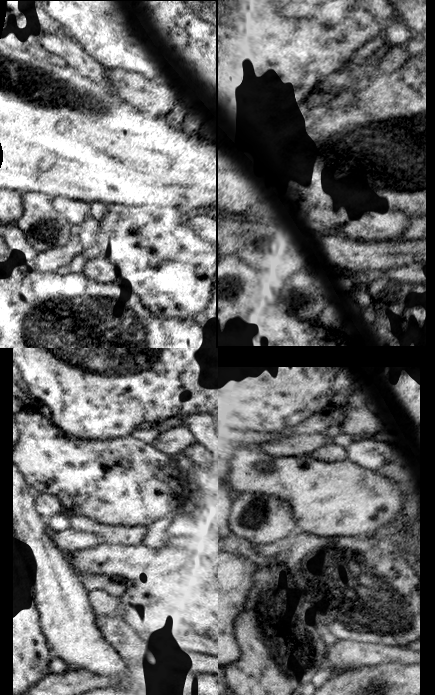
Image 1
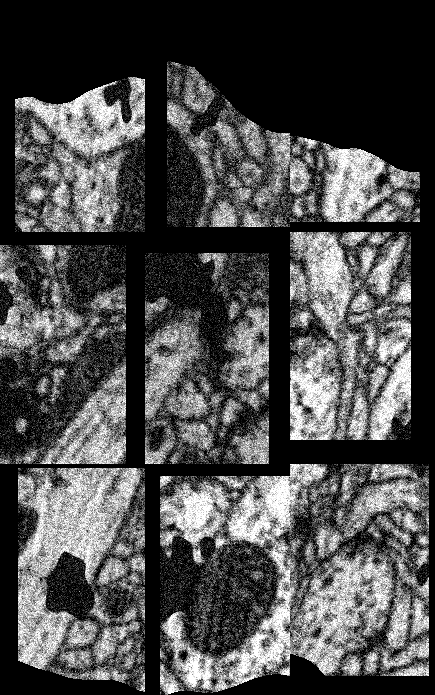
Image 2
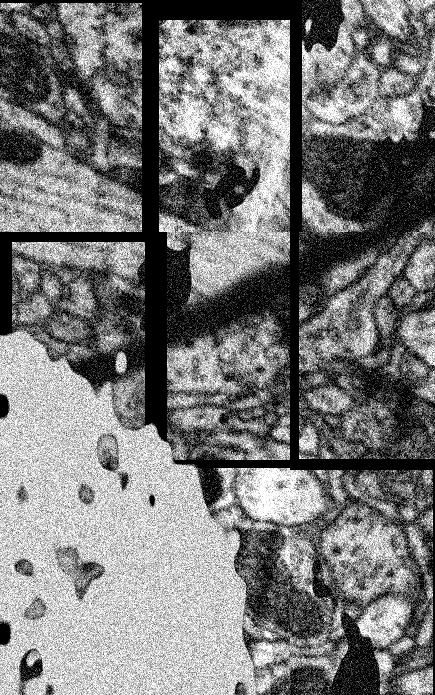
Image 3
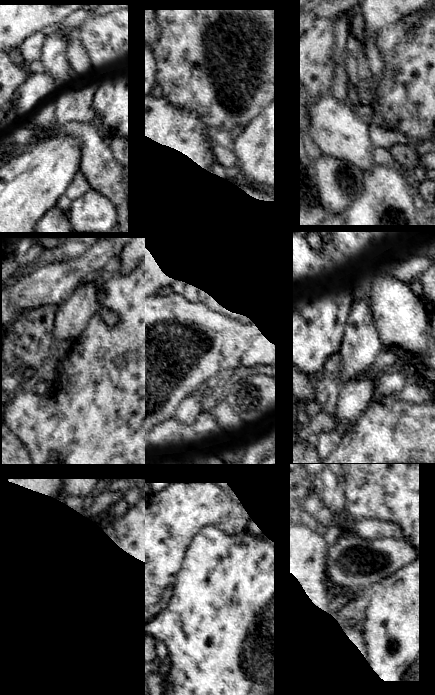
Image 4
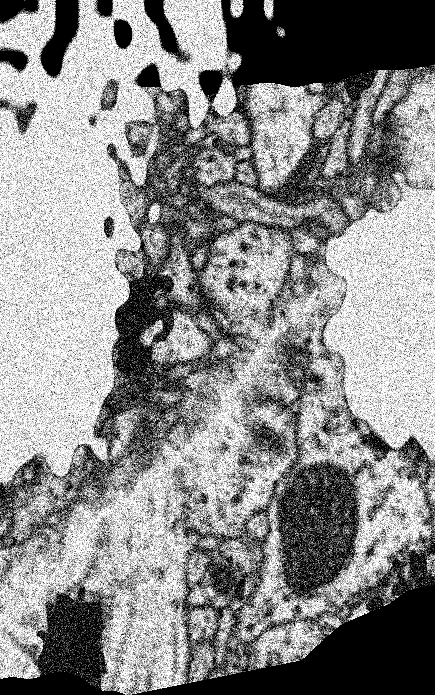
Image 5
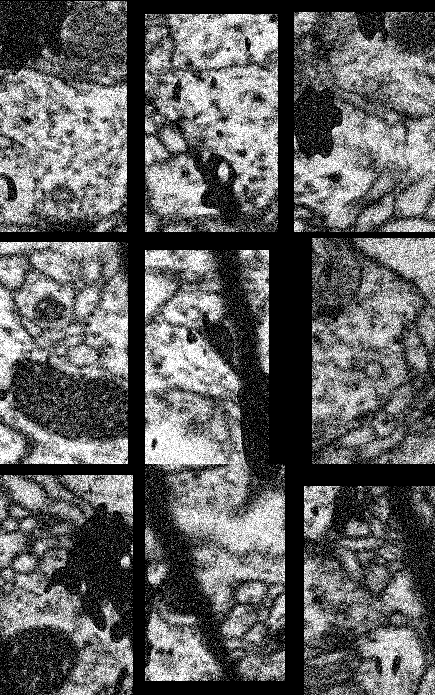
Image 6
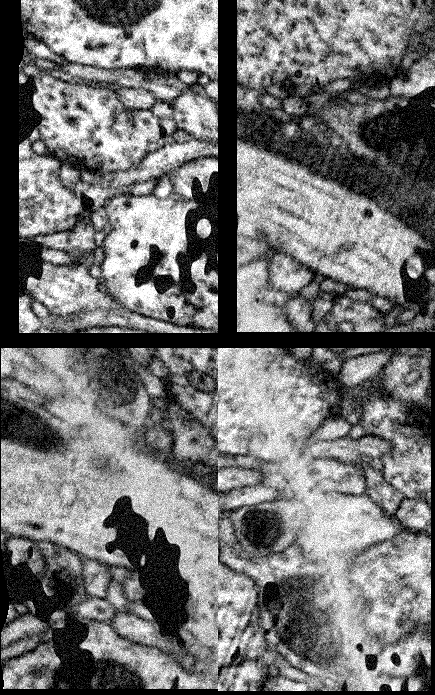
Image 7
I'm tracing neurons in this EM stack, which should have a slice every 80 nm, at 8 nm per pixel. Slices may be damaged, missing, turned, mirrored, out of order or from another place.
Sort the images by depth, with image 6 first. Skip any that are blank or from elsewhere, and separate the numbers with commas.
6, 4, 5, 1, 2, 3, 7

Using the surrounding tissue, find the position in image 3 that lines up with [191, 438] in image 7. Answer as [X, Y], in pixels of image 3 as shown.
[108, 133]

